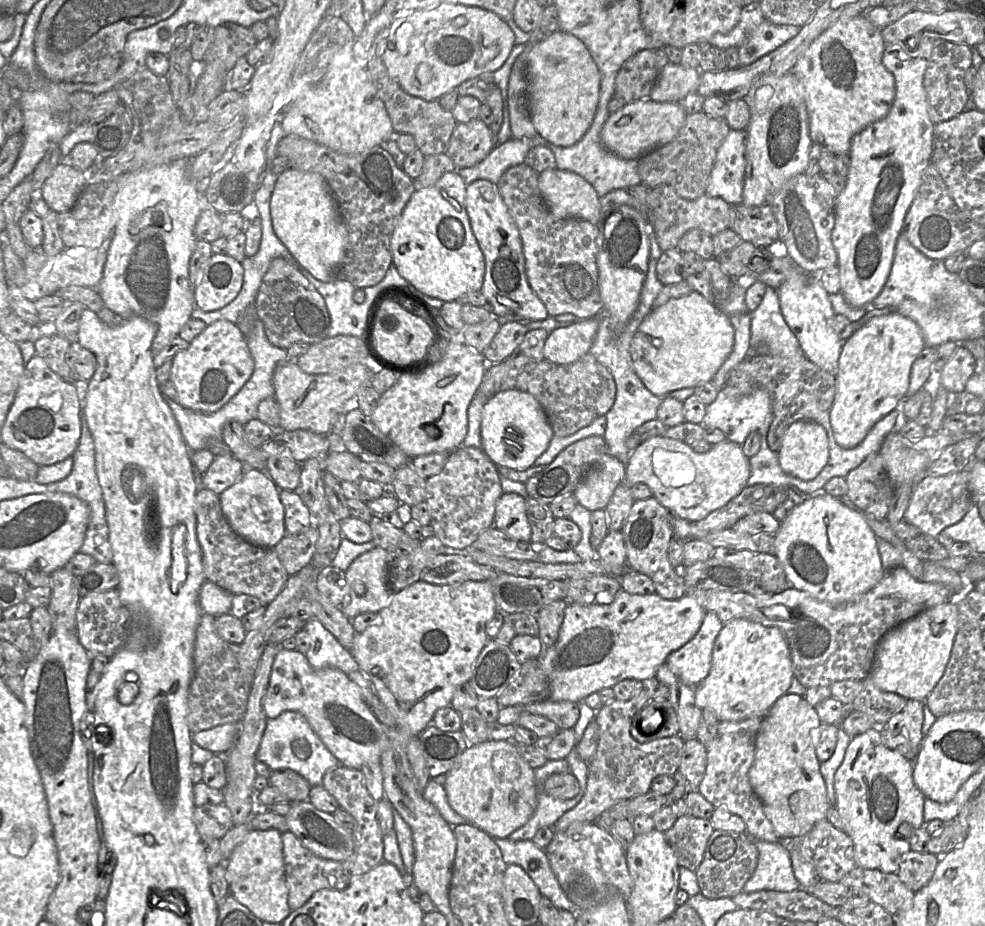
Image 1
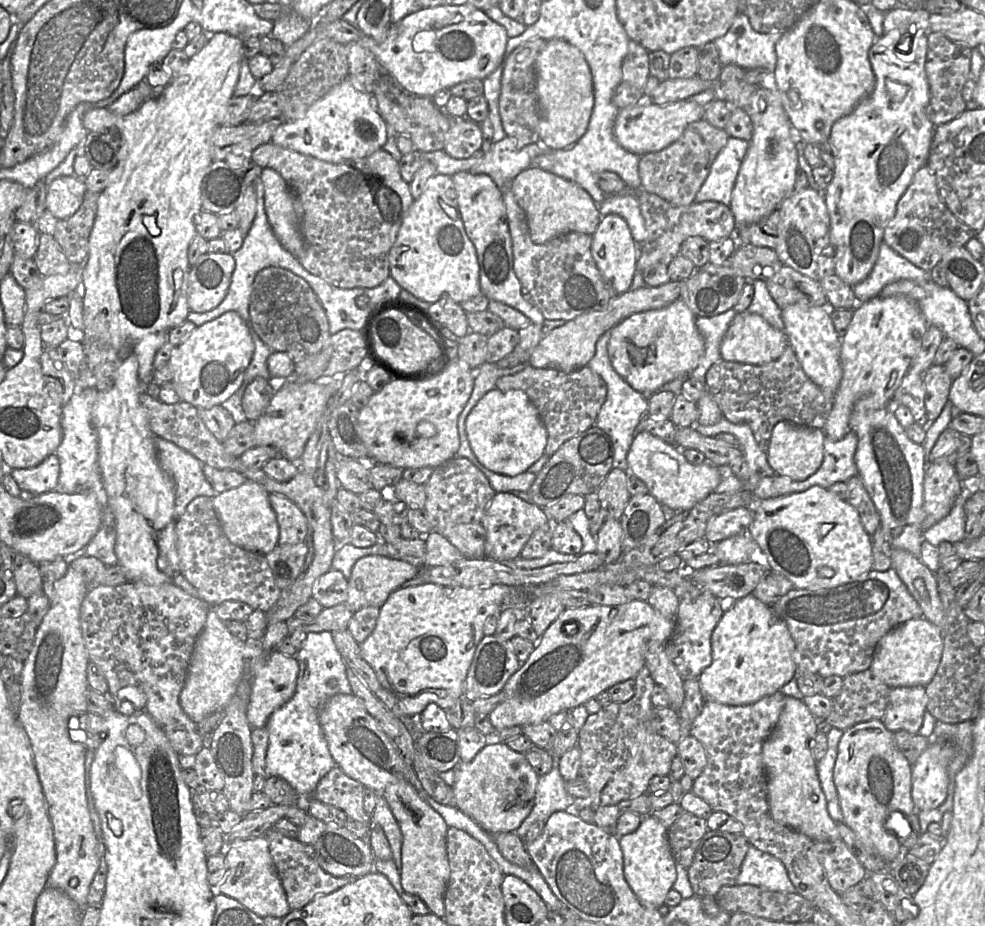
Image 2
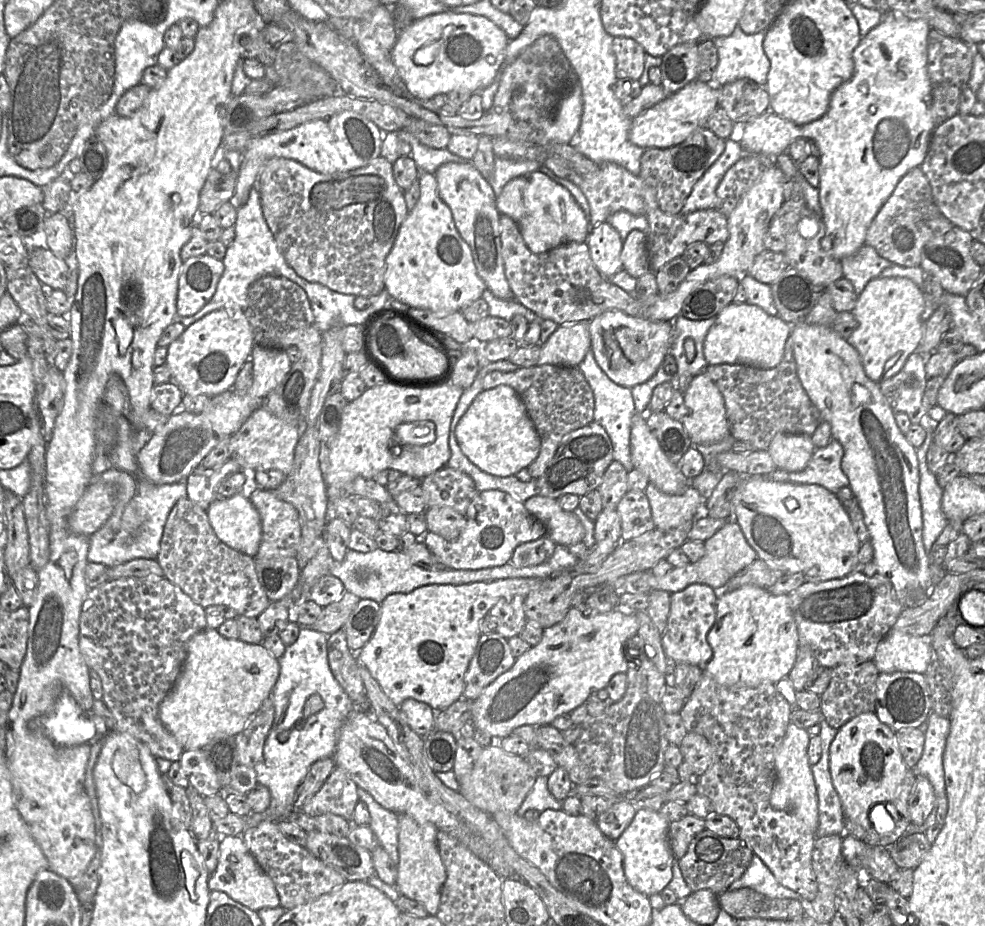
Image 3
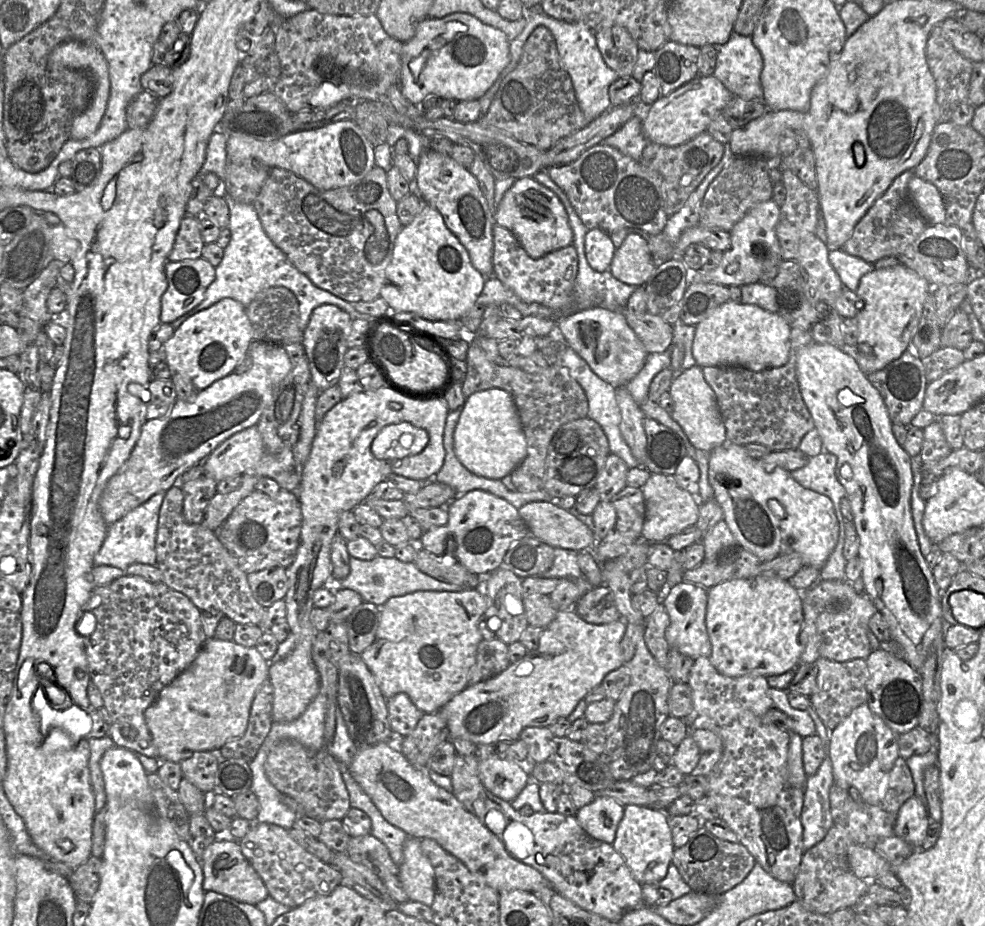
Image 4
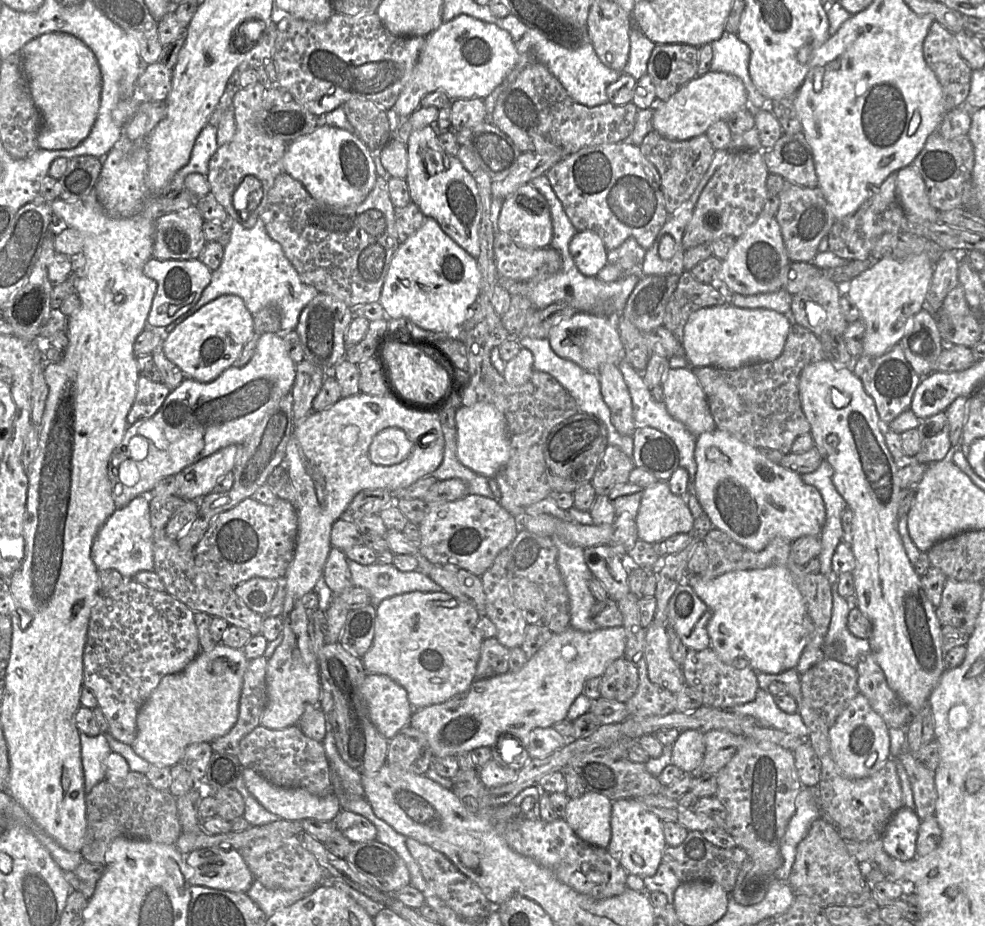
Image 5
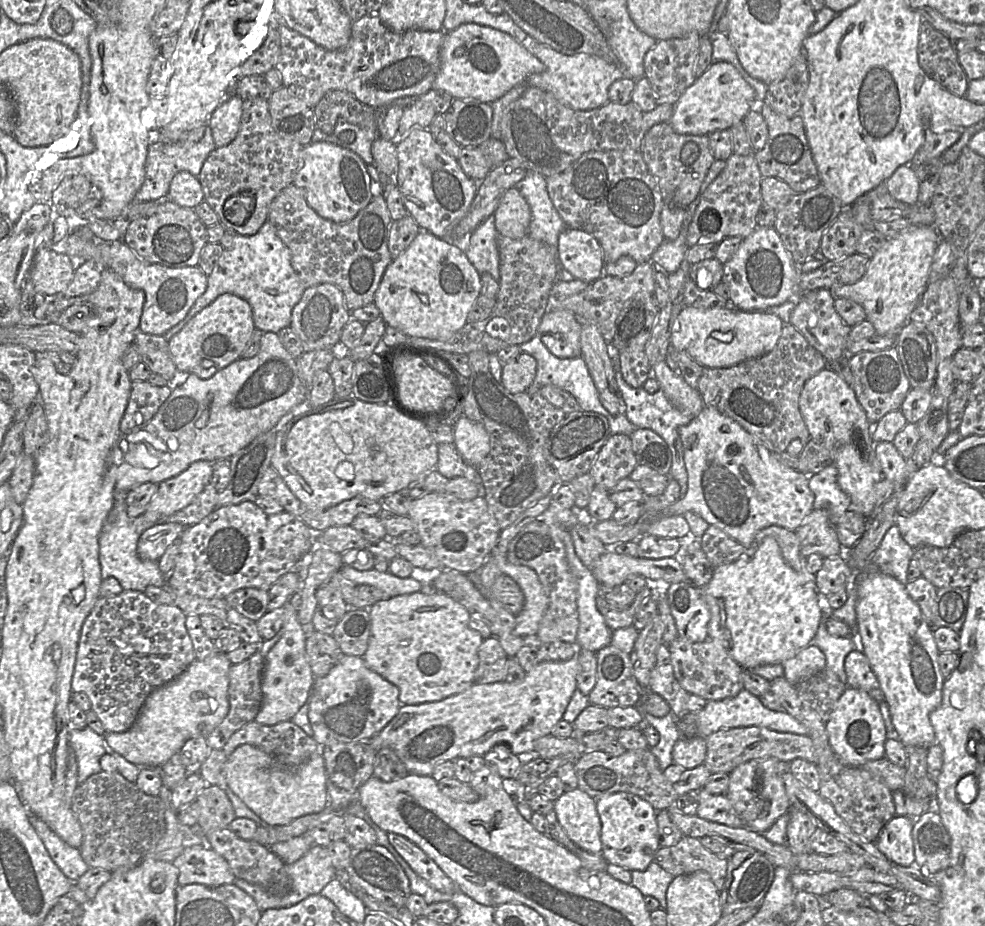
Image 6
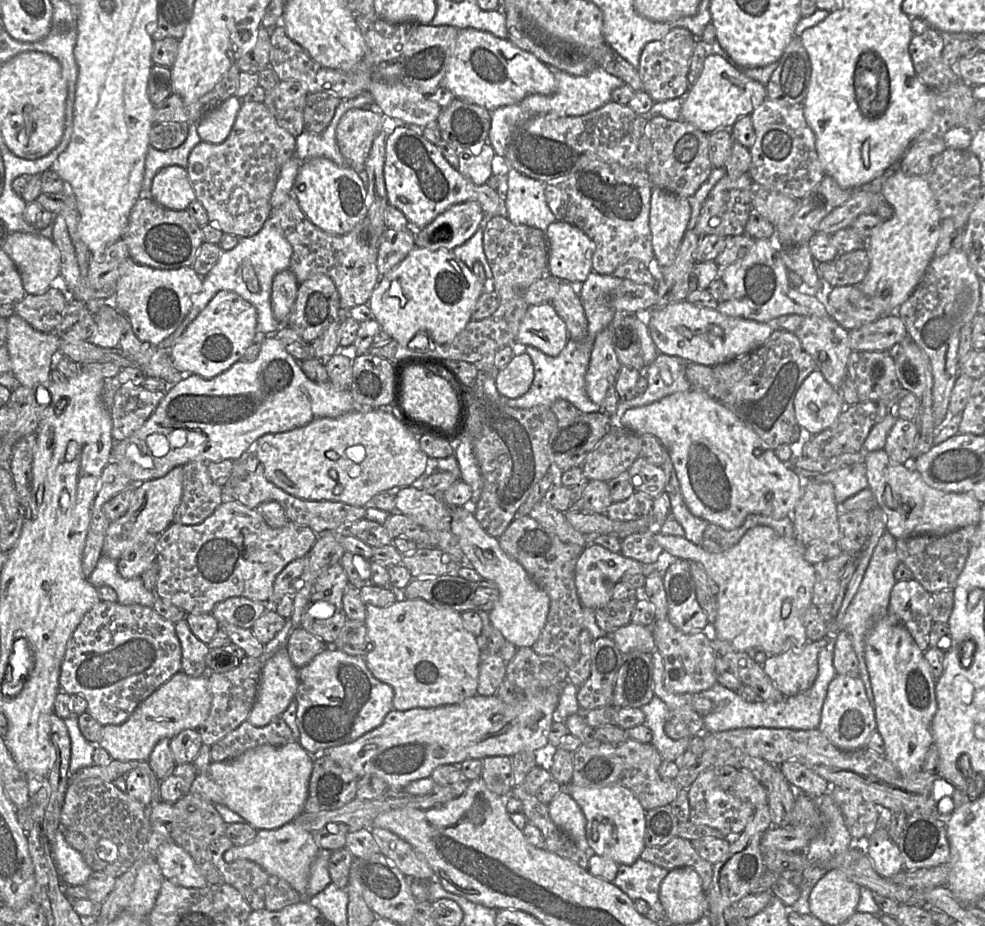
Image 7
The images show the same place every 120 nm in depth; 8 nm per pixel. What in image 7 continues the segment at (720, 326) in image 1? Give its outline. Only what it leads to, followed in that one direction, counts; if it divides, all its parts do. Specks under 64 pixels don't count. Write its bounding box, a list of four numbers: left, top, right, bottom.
[515,303,569,357]

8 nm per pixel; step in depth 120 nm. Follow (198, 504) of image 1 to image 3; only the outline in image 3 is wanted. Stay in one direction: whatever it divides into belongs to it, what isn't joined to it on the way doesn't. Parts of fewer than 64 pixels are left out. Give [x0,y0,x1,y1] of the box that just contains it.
[157,497,271,617]

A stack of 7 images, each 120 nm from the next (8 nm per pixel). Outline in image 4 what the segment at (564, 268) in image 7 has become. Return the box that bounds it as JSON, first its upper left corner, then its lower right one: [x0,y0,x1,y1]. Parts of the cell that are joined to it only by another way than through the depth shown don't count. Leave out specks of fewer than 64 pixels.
[585,229,615,272]

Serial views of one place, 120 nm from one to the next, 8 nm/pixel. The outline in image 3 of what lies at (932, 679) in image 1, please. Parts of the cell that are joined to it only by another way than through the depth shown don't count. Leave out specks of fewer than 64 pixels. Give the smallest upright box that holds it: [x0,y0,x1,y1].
[872,628,933,675]

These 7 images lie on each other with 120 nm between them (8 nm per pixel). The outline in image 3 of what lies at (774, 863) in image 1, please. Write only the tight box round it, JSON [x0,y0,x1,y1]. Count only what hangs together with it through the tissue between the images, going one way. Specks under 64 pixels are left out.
[728,854,801,899]

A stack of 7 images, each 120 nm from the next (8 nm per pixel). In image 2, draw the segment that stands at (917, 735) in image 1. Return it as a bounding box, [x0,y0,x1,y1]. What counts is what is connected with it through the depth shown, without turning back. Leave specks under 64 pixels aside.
[882,687,927,734]

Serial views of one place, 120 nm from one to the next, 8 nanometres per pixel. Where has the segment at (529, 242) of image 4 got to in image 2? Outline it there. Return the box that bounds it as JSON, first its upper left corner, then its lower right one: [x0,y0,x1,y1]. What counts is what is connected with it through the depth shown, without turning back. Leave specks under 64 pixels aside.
[509,168,602,244]

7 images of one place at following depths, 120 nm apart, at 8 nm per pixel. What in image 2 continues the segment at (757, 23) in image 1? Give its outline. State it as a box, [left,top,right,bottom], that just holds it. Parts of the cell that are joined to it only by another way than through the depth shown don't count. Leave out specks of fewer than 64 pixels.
[713,12,785,73]

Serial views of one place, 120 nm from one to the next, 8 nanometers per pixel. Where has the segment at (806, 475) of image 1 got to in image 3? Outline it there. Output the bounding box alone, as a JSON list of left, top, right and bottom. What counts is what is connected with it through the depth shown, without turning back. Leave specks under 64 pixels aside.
[767,433,815,472]

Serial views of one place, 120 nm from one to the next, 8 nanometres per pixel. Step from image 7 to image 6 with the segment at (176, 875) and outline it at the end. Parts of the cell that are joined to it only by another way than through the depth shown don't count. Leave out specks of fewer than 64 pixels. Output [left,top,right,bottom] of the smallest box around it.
[173,845,236,886]

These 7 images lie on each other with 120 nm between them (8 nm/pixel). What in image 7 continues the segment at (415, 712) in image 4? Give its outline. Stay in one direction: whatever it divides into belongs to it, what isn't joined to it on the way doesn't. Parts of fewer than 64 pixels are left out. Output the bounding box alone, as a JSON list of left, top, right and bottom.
[294,646,393,754]

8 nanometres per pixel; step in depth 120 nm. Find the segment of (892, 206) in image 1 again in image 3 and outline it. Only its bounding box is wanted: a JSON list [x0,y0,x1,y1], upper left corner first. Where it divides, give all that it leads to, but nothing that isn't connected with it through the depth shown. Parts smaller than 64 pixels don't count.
[736,16,936,261]

